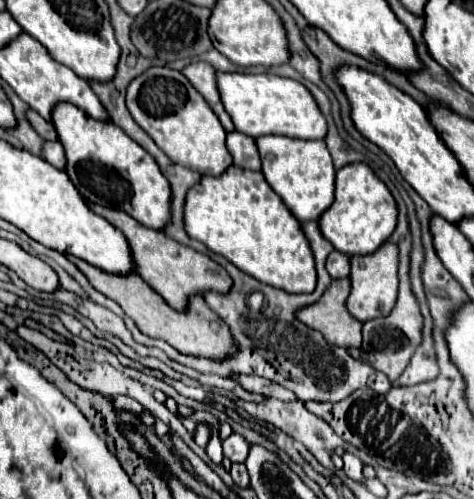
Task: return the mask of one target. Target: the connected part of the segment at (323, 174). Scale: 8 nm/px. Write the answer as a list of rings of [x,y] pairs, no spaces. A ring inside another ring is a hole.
[[[264,135],[256,139],[262,159],[262,173],[270,187],[280,195],[298,221],[318,219],[334,201],[334,165],[324,141],[304,141],[282,135]]]

